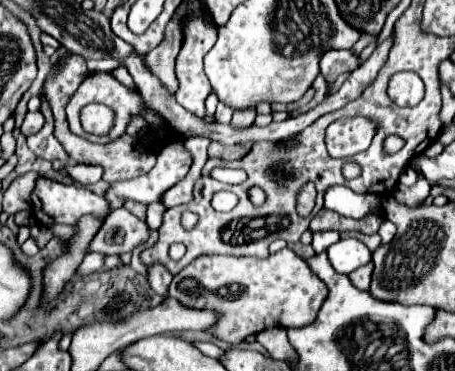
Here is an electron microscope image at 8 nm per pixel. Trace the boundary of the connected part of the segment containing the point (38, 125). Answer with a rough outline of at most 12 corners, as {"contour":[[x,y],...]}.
{"contour":[[40,111],[27,112],[21,134],[37,134],[44,124]]}

